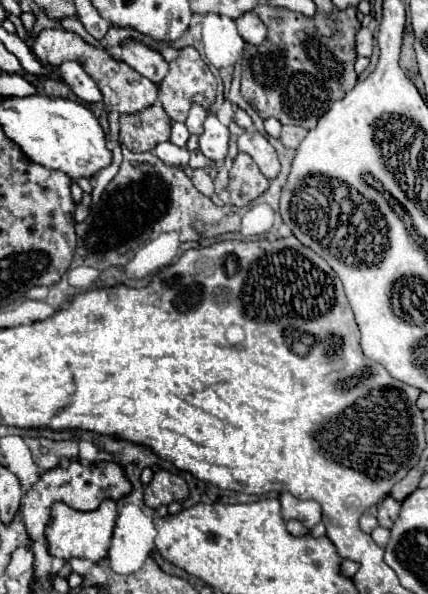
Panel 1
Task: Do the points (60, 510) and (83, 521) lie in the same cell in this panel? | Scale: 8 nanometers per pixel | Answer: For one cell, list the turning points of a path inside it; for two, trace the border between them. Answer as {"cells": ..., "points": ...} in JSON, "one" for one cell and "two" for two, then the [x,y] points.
{"cells":"one","points":[[68,521]]}

